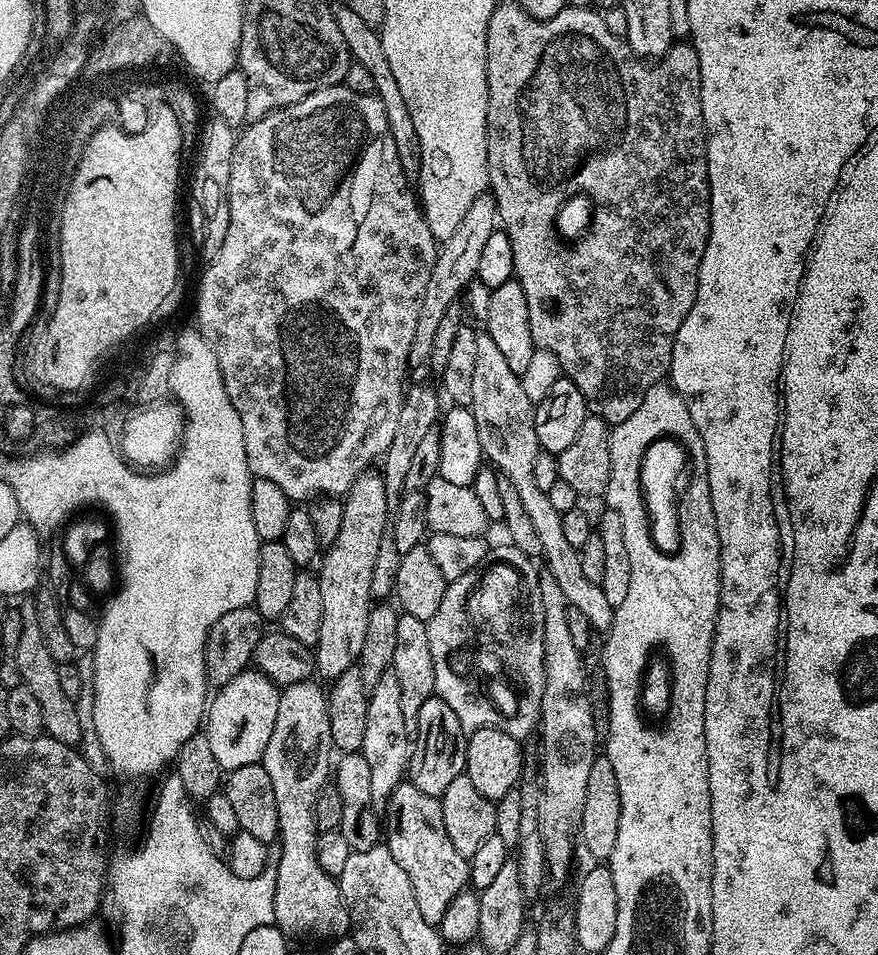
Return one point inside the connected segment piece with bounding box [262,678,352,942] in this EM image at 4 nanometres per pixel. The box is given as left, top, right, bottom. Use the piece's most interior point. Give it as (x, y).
(307, 902)

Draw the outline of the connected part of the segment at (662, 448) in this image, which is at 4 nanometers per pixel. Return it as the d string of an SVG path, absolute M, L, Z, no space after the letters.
M660 437L644 450L640 466L640 487L644 495L645 511L650 522L651 545L663 554L672 555L680 548L682 514L680 501L687 489L690 461L682 443L672 437Z

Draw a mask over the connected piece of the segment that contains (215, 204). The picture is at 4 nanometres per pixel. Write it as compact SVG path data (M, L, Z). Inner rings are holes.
M213 115L211 119L204 128L204 145L192 176L192 220L204 224L204 252L208 258L218 254L222 242L226 242L226 226L230 226L230 162L237 138L237 133L220 116Z

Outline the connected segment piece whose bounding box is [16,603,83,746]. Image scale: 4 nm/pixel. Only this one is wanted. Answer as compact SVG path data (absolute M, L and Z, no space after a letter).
M31 604L19 605L22 618L22 634L18 638L16 661L20 683L34 693L38 706L42 706L42 722L44 732L63 744L79 745L83 738L82 727L78 718L76 701L66 698L62 690L62 681L58 678L58 664L56 659L46 650L46 642L42 642L42 630L38 630L38 610Z

